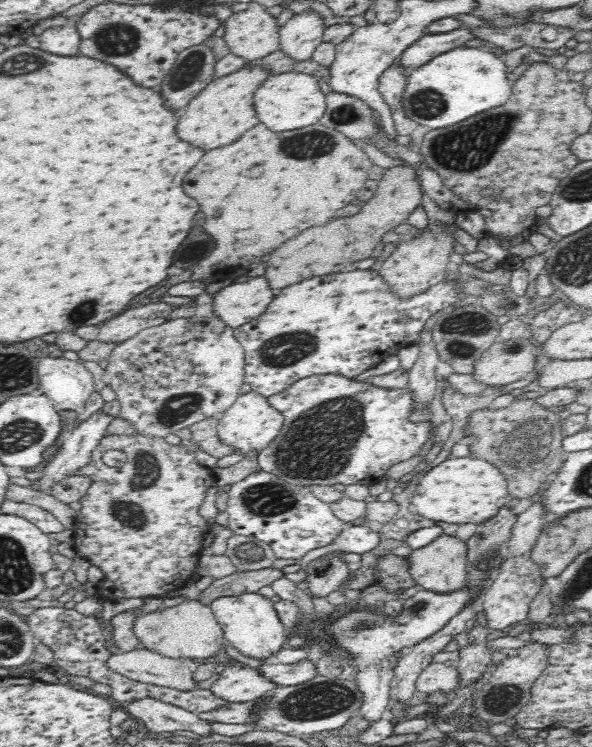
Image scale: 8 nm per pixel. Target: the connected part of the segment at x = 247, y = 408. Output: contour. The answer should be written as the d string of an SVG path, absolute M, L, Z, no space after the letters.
M253 390L240 394L223 413L222 419L216 422L218 436L228 446L233 446L235 452L245 454L245 458L266 448L278 436L284 422L283 414L270 406L267 397Z

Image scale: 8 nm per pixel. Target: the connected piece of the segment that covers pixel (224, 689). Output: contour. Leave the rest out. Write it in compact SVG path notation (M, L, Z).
M232 663L220 673L220 677L211 685L211 691L218 697L228 701L228 703L251 702L264 697L270 691L273 691L276 686L270 682L257 668L251 668L243 664Z

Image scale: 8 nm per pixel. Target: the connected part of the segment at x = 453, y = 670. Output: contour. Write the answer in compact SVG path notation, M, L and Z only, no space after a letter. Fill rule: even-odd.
M432 662L420 673L415 685L418 692L444 691L447 694L451 694L452 690L458 688L458 683L457 667Z

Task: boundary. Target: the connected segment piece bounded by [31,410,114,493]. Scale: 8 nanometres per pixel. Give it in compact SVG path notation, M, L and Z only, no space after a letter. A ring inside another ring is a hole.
M101 410L91 414L87 420L77 423L70 437L62 442L53 459L44 465L42 477L31 482L31 488L48 492L62 478L84 468L90 462L92 450L100 444L106 428L114 417Z

